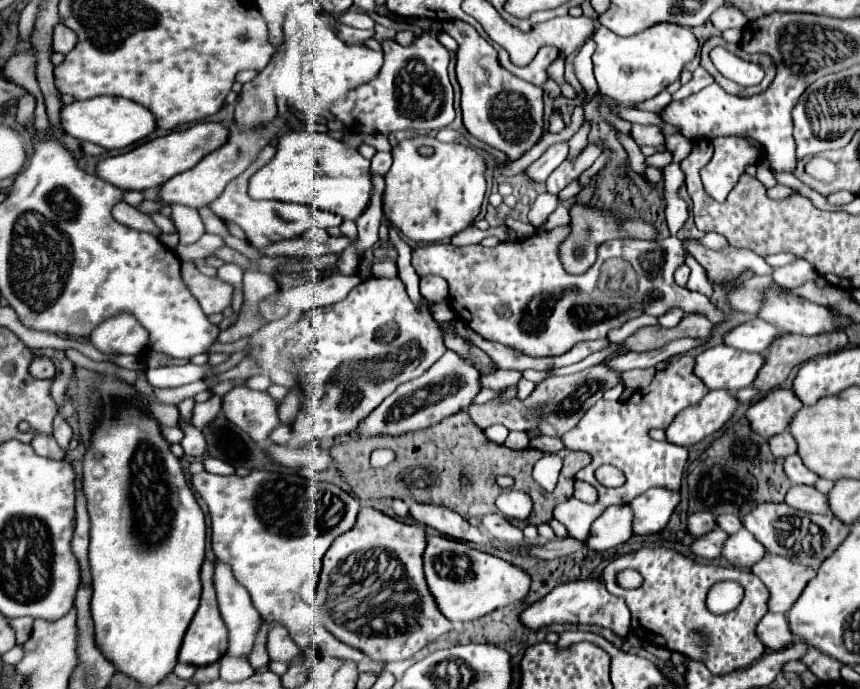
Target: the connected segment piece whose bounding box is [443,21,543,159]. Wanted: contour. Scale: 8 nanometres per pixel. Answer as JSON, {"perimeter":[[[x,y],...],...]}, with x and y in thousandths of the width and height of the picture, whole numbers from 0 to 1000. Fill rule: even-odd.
{"perimeter":[[[515,30],[520,45],[534,65],[531,80],[531,118],[536,123],[536,161],[543,190],[585,219],[590,231],[601,231],[601,216],[620,213],[631,196],[631,129],[594,109],[580,94],[576,71],[538,30]],[[585,170],[587,176],[573,176]]]}

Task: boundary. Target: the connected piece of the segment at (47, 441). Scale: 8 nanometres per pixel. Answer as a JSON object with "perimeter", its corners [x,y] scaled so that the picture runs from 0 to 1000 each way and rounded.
{"perimeter":[[[43,631],[36,646],[38,646],[41,657],[48,663],[57,663],[57,666],[73,666],[76,663],[76,655],[66,646],[66,640],[59,631]]]}

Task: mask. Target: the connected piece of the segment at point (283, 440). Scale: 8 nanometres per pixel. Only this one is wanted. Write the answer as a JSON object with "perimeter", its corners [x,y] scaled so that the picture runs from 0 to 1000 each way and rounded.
{"perimeter":[[[324,617],[315,631],[313,637],[322,646],[334,646],[338,640],[338,620],[336,617]]]}

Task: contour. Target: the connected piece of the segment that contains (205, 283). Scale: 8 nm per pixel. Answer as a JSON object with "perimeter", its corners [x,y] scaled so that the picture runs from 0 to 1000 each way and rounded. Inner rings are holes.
{"perimeter":[[[213,382],[210,402],[241,459],[258,454],[269,443],[271,417],[255,402],[238,402],[224,382]]]}

